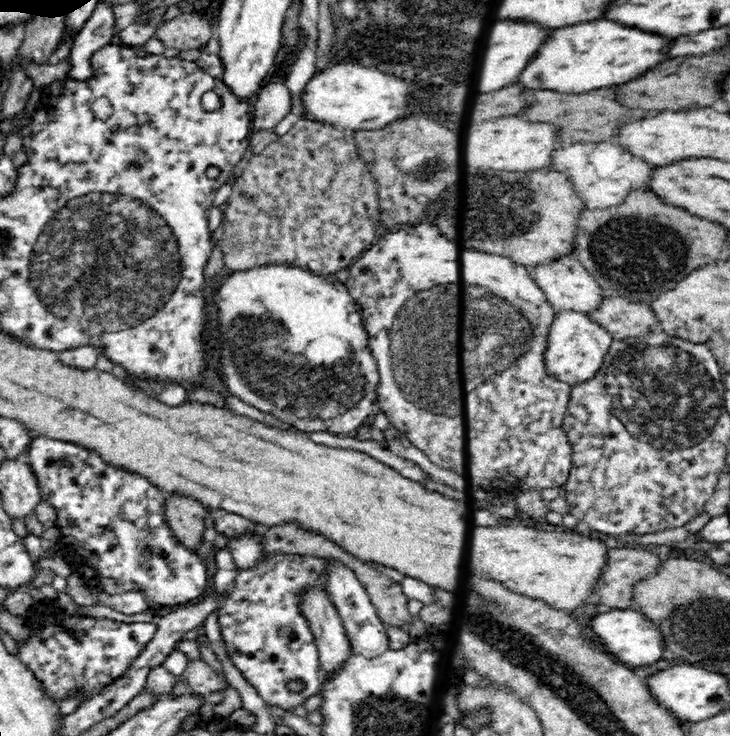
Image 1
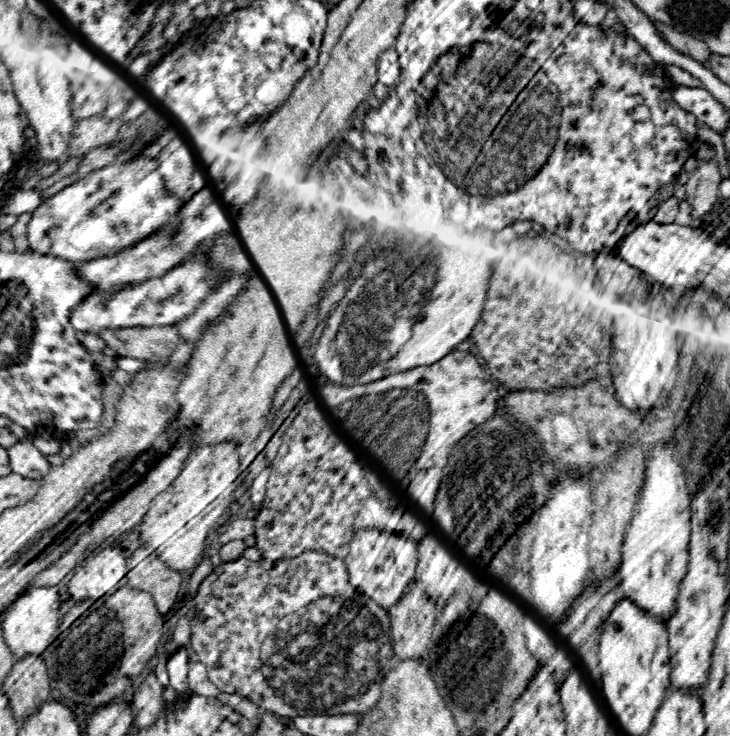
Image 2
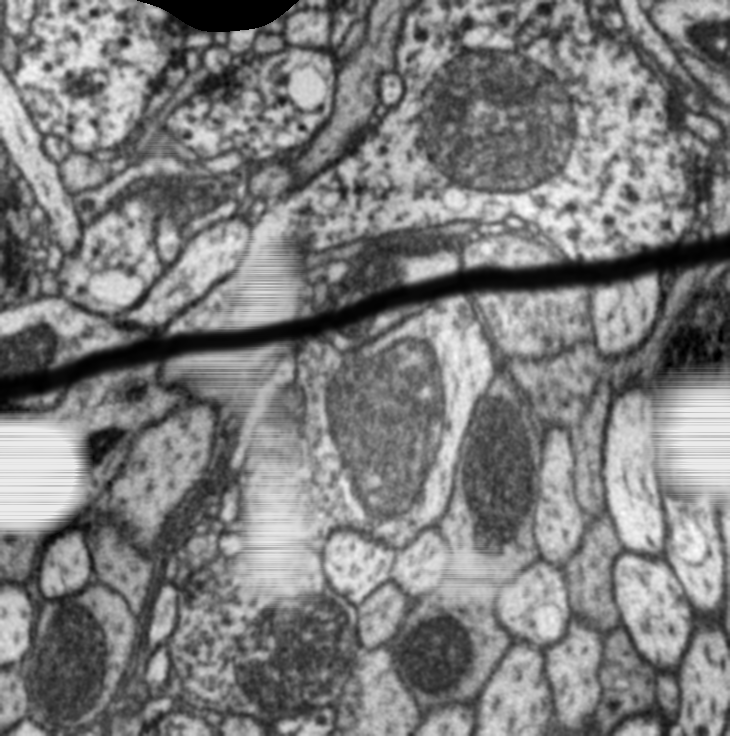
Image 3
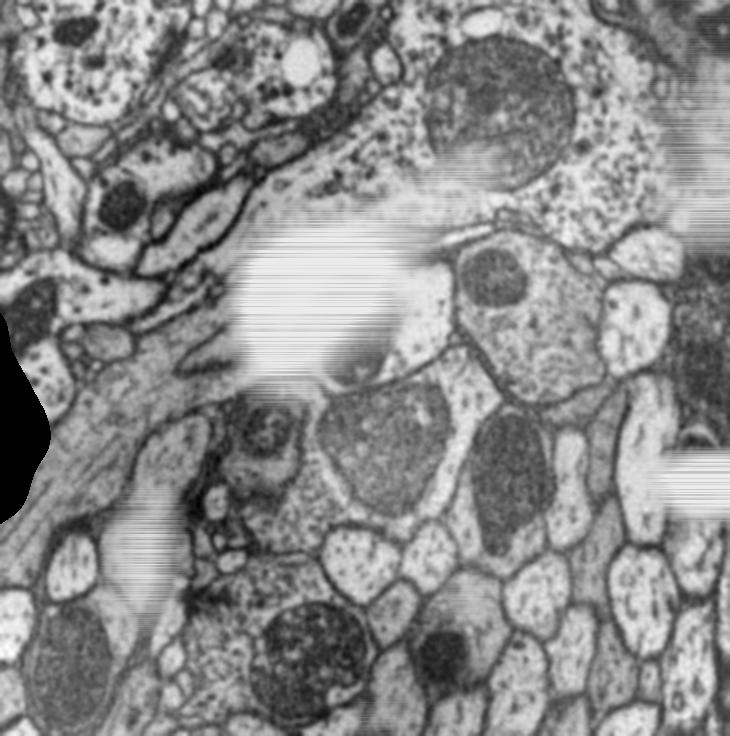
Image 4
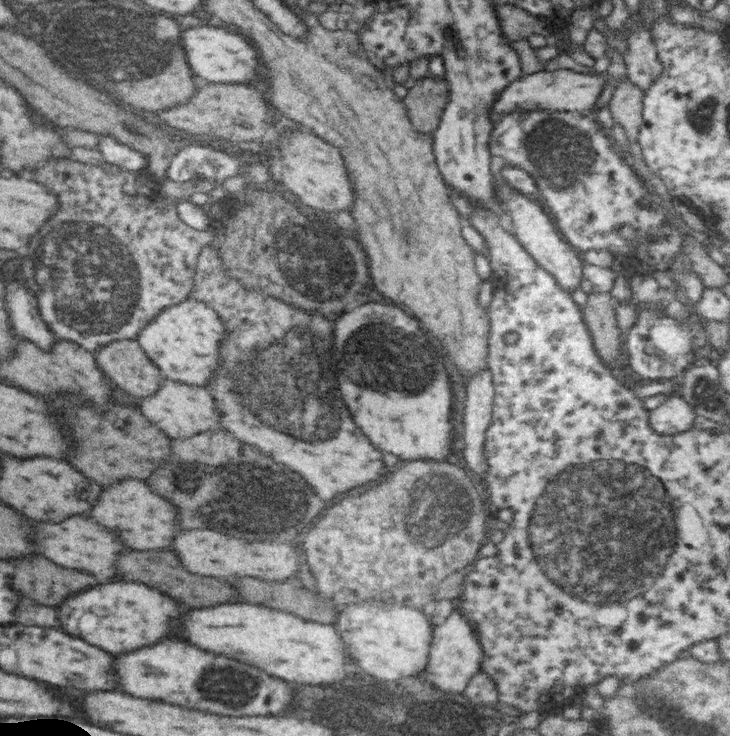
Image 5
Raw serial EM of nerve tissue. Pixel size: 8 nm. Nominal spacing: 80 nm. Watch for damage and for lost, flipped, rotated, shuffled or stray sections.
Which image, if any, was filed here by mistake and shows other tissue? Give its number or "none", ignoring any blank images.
none

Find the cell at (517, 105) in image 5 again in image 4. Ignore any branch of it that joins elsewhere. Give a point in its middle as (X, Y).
(65, 190)

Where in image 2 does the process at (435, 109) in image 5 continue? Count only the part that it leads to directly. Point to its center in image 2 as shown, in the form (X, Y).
(143, 344)

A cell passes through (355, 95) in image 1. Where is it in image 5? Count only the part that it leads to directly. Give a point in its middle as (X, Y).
(391, 642)

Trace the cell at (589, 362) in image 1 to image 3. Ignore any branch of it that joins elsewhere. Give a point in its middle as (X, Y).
(354, 563)

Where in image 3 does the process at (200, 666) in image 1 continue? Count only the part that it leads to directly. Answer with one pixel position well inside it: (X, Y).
(79, 172)

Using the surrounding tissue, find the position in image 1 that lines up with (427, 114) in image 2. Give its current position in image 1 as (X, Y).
(110, 324)

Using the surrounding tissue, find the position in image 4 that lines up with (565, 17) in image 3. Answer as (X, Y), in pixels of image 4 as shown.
(566, 5)

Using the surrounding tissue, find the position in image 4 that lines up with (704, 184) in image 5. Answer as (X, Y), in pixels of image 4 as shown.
(141, 54)

